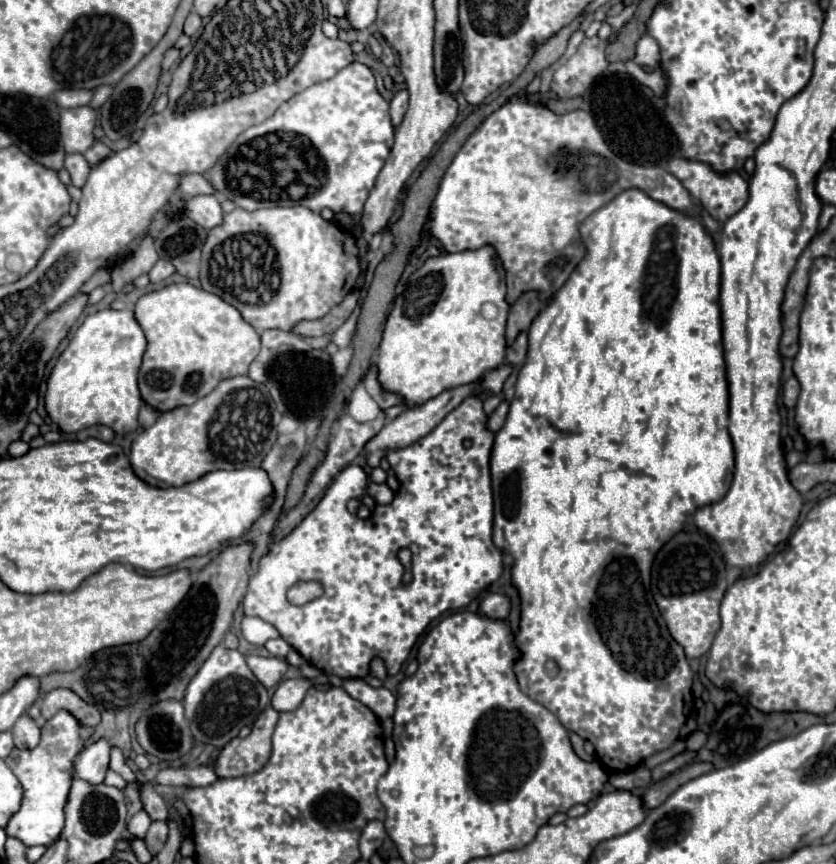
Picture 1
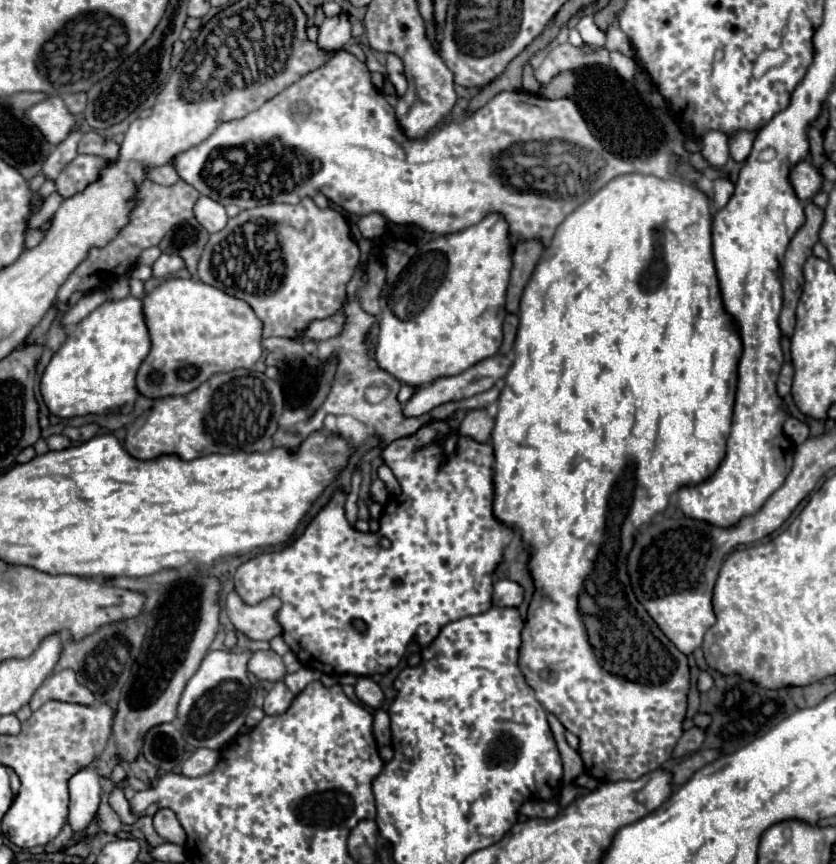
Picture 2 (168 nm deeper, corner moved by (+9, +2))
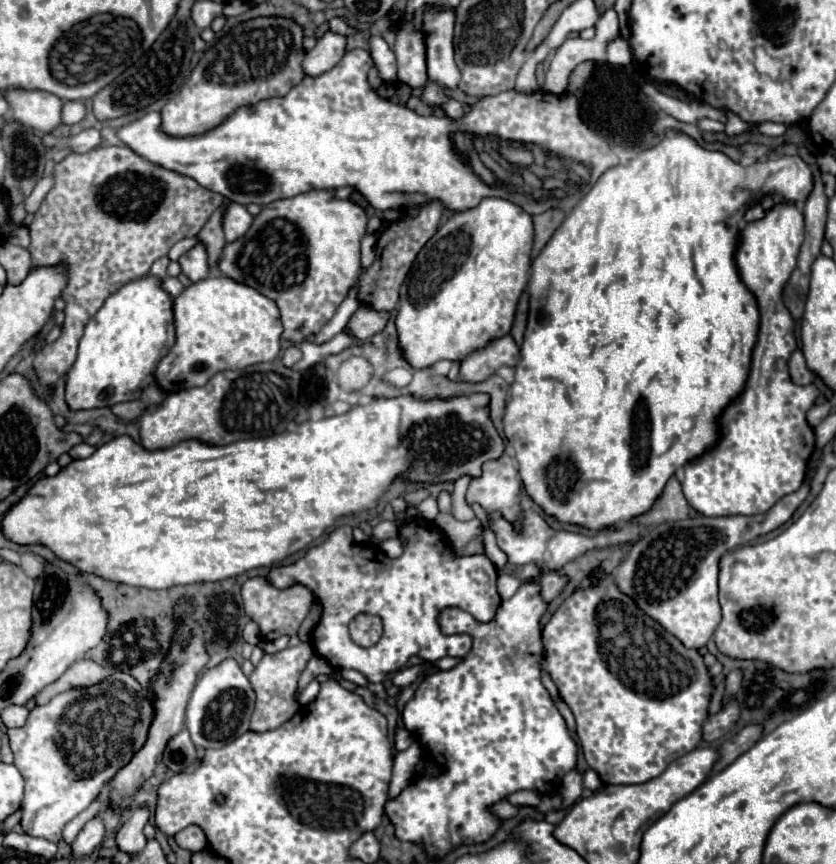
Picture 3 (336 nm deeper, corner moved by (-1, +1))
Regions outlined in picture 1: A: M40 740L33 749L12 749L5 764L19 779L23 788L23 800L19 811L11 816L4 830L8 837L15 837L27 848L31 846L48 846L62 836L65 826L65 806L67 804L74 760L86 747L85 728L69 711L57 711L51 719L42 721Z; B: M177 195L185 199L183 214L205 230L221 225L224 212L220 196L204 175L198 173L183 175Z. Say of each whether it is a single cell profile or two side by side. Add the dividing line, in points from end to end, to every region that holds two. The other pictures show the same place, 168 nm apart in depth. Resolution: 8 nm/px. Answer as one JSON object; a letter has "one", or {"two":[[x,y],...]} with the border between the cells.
{"A":"one","B":{"two":[[215,194],[198,194],[185,199]]}}

